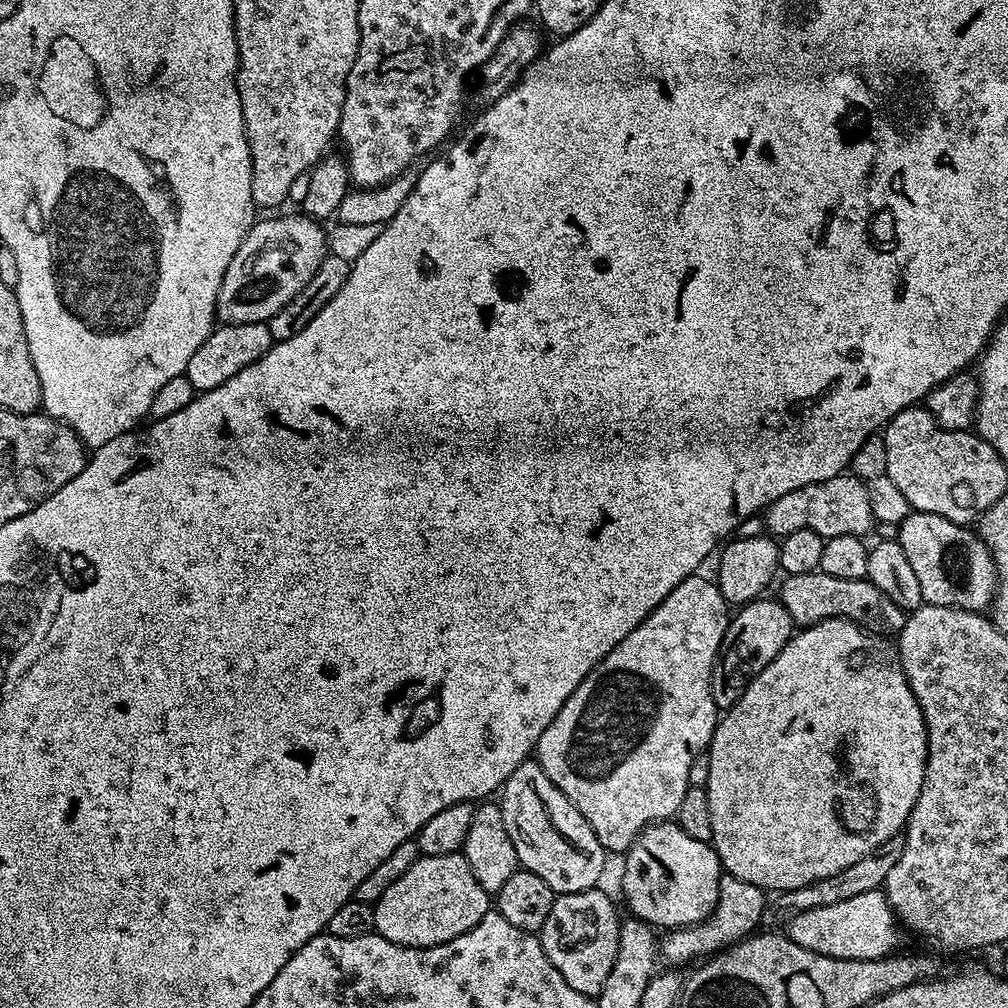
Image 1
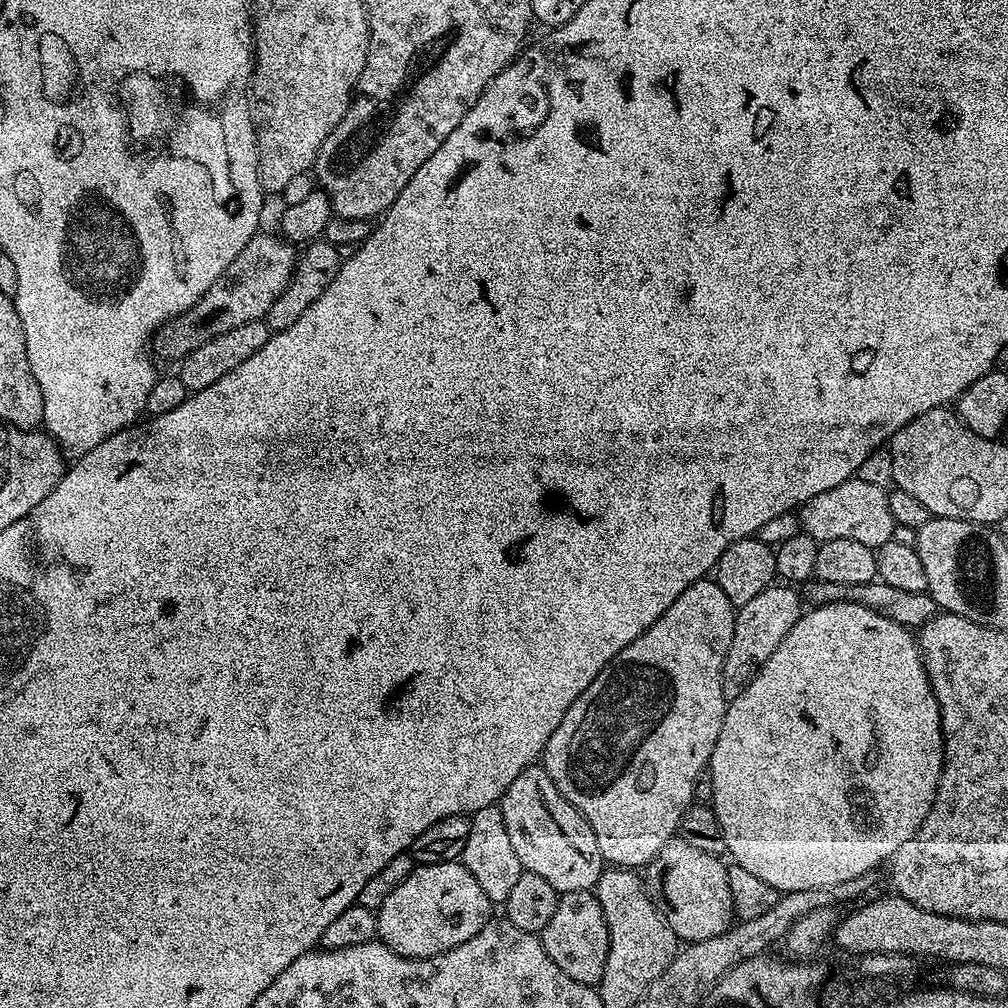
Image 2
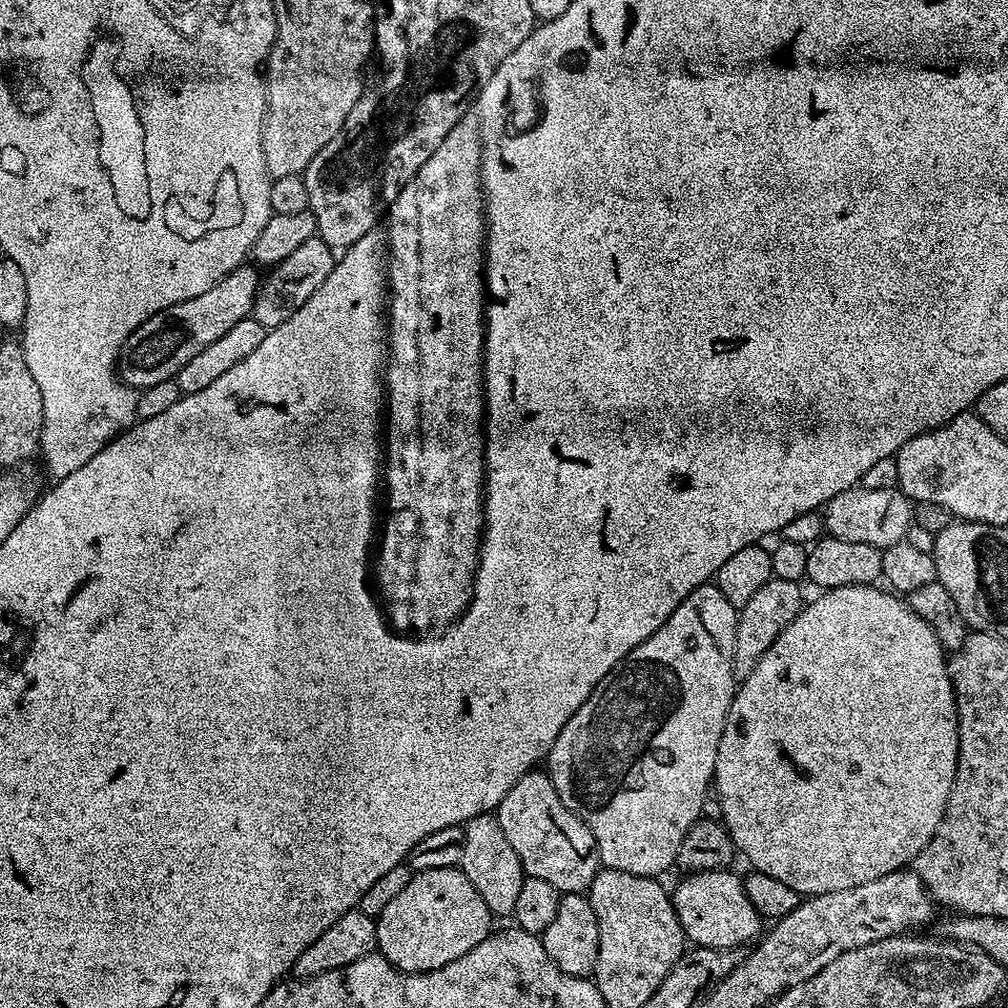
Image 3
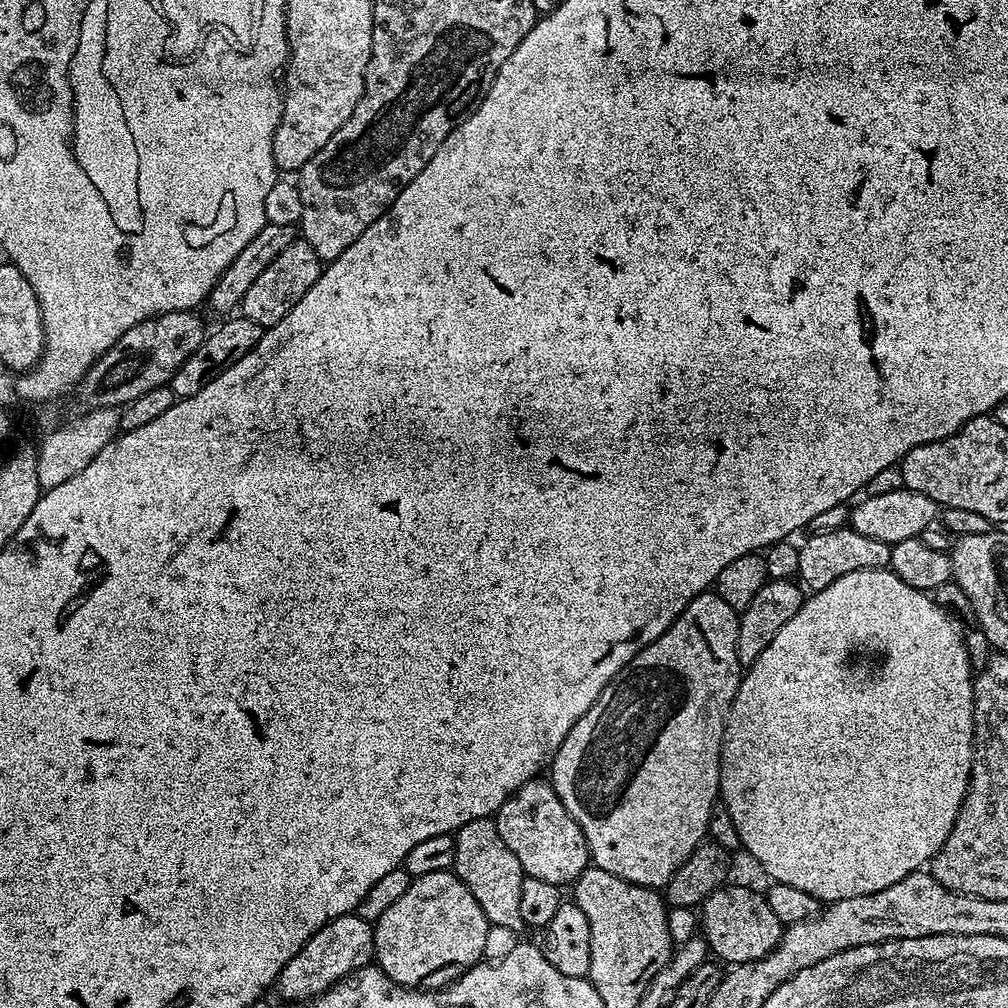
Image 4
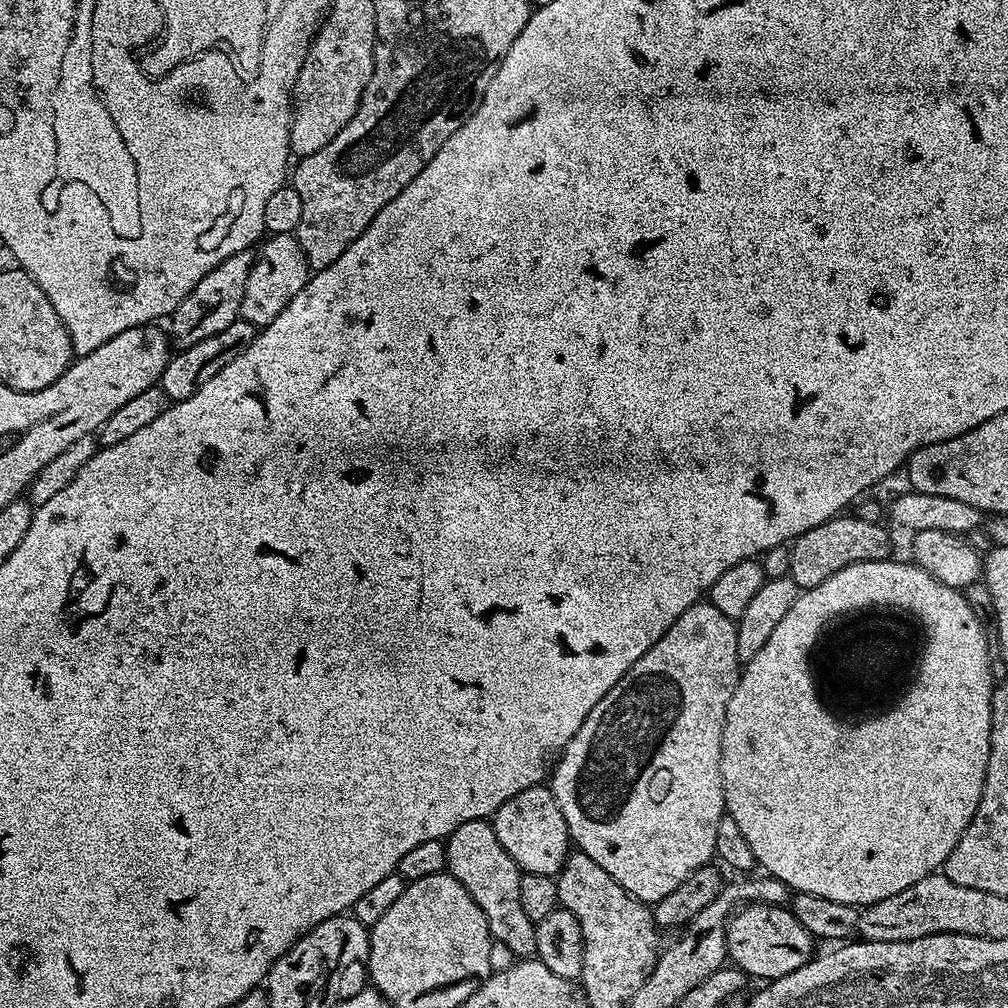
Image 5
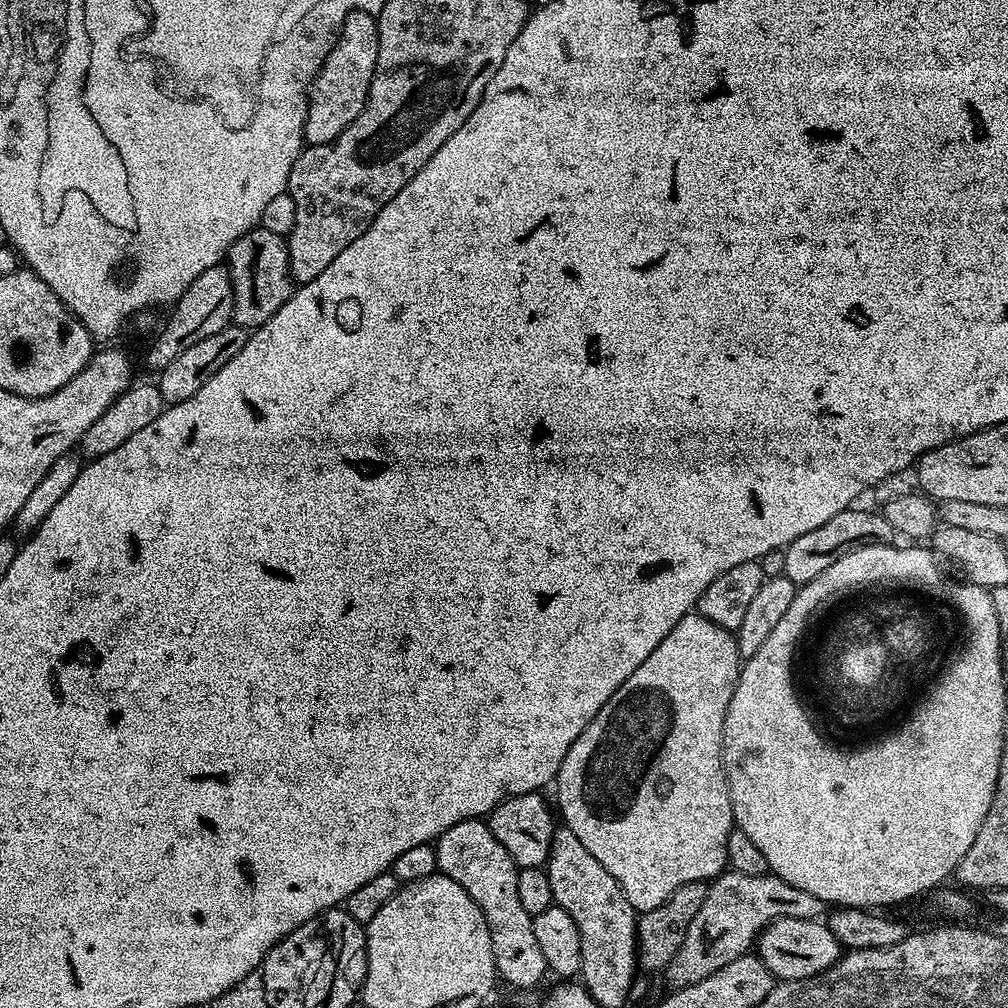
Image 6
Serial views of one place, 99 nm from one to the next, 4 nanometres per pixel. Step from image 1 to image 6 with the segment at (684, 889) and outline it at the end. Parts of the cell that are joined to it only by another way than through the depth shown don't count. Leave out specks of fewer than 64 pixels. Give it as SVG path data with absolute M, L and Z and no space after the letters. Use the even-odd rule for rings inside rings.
M777 918L759 933L754 952L766 970L770 970L773 978L780 982L821 976L834 967L842 955L838 938L834 938L827 923L820 918Z

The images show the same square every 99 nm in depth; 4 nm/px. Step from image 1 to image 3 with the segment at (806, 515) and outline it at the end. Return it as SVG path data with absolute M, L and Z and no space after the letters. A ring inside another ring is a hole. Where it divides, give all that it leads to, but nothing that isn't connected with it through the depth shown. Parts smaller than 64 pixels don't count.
M854 487L846 490L824 505L822 509L824 529L827 535L842 542L866 542L881 550L901 543L914 524L914 504L899 487L890 490L866 490Z

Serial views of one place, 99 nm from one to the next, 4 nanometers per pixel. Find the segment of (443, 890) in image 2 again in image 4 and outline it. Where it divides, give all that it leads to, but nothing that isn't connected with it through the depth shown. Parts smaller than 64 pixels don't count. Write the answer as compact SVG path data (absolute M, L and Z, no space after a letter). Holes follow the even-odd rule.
M455 871L422 874L413 879L412 885L386 909L386 914L374 922L374 960L379 968L394 982L404 988L435 990L454 983L463 972L469 972L475 964L485 959L490 925L482 906L474 902L474 894L457 878Z

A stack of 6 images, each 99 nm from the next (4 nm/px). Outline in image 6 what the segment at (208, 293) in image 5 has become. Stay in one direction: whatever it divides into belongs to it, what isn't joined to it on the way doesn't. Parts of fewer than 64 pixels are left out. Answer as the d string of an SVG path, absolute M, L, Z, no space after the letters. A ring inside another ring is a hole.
M219 263L210 266L210 270L202 270L202 274L198 274L198 278L194 278L194 282L190 282L190 286L186 286L186 290L177 298L176 303L171 305L169 312L172 313L168 316L168 325L155 333L156 341L148 348L149 366L153 370L164 368L170 362L174 362L174 358L178 358L182 350L190 350L190 346L202 342L202 338L218 334L218 330L233 323L233 310L234 290L227 267Z

